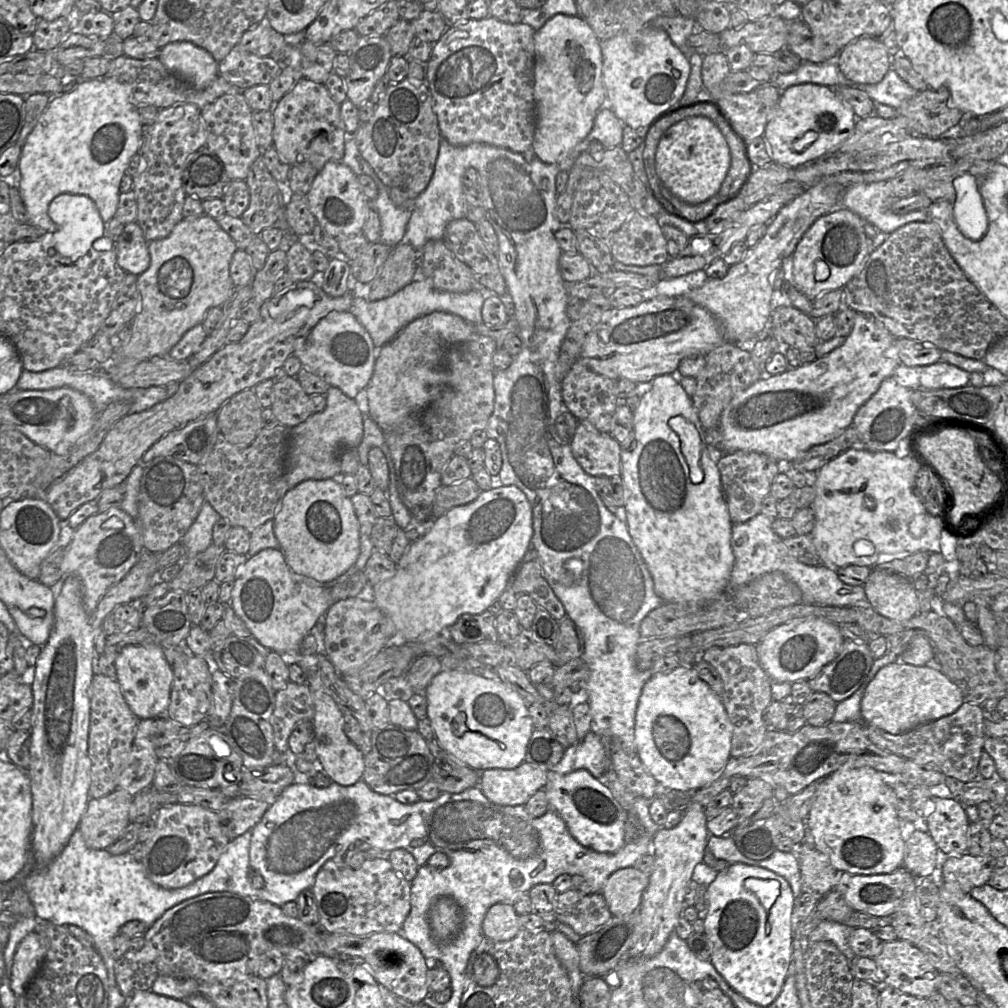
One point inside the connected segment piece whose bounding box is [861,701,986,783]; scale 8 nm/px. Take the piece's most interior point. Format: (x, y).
(954, 743)

